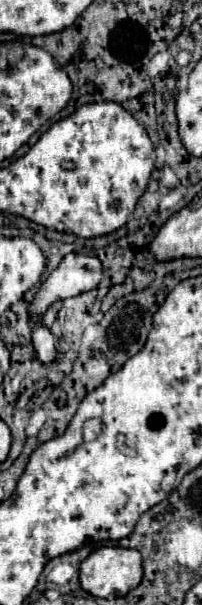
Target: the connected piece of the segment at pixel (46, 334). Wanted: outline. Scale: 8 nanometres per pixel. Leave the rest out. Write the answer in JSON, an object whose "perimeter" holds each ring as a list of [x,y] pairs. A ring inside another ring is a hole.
{"perimeter":[[[37,325],[33,329],[33,347],[35,347],[35,357],[41,363],[53,363],[57,359],[57,349],[55,349],[55,339],[47,327]]]}

